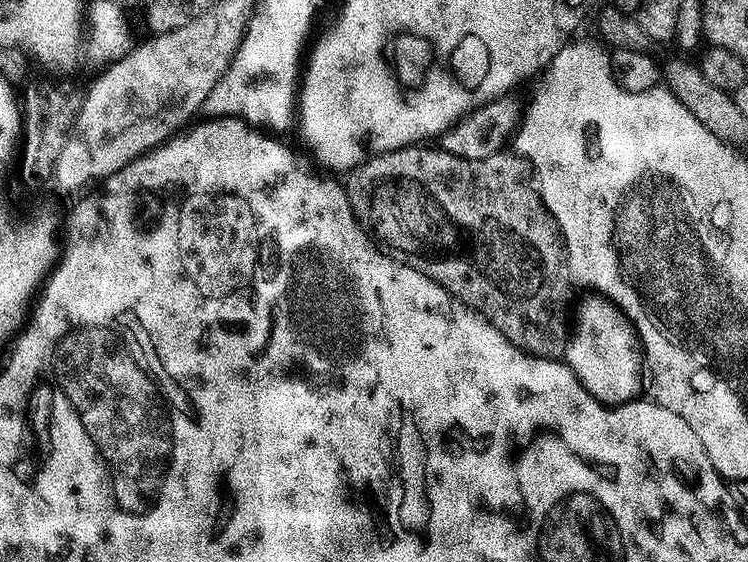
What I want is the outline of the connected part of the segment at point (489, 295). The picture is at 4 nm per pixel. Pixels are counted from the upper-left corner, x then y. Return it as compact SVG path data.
M413 146L400 148L397 152L384 152L381 156L369 156L363 164L347 173L348 201L352 207L352 215L377 245L383 246L389 253L395 254L414 270L438 282L451 296L461 300L466 307L473 308L475 312L485 316L510 343L521 348L523 352L528 352L531 356L545 356L548 360L554 360L563 357L568 345L570 335L568 303L572 300L574 281L568 270L563 239L556 227L556 221L552 219L552 215L540 201L540 194L534 183L534 173L528 161L523 156L515 154L507 156L506 153L507 151L501 150L496 155L487 156L481 160L467 160L444 152L439 146Z

